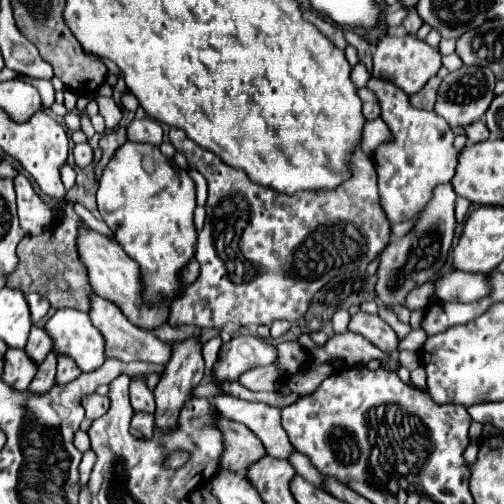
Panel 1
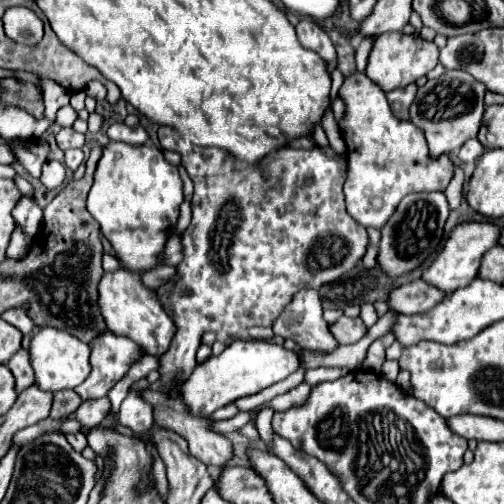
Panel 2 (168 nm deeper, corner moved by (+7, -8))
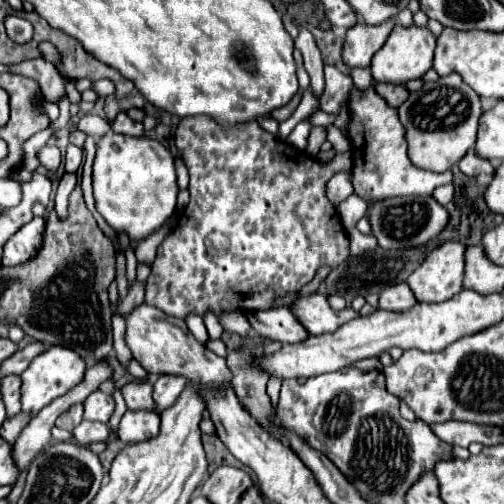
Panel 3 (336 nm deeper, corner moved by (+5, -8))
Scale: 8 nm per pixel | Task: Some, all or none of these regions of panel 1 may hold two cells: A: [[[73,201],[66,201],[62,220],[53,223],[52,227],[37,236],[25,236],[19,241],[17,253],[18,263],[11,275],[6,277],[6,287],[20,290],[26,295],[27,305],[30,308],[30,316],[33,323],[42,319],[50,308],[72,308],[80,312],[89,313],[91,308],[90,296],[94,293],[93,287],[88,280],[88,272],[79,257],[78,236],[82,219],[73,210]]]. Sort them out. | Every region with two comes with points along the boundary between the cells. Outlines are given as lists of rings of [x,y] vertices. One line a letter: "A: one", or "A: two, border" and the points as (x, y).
A: two, border (26, 295), (36, 292), (48, 301), (50, 307)

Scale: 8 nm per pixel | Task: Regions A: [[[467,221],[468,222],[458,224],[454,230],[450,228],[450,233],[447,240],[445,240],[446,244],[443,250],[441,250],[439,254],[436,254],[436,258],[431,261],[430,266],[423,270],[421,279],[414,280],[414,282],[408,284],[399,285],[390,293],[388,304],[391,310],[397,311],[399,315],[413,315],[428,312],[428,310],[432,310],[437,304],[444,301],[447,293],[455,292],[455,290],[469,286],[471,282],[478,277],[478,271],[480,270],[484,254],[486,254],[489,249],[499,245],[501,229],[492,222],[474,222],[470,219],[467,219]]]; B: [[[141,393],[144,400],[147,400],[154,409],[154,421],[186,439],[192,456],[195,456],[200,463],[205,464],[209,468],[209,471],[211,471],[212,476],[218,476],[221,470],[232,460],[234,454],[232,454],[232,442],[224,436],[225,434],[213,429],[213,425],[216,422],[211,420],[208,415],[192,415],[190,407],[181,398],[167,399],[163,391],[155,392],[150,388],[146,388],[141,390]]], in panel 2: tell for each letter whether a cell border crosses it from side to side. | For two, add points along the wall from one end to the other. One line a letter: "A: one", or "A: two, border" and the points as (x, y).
A: two, border (420, 279), (432, 283), (446, 293)
B: one

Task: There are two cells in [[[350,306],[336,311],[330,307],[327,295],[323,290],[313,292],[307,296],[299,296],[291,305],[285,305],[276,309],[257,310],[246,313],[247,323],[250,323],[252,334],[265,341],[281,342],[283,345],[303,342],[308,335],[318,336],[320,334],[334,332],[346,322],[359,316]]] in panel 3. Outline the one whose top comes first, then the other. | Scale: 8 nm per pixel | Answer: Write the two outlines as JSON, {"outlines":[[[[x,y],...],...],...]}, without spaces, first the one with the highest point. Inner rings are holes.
{"outlines":[[[[322,289],[307,296],[299,296],[289,307],[299,324],[312,336],[334,332],[359,316],[350,306],[339,311],[331,308]]],[[[285,305],[276,309],[257,310],[246,313],[252,334],[265,341],[281,342],[283,345],[303,342],[309,333]]]]}

